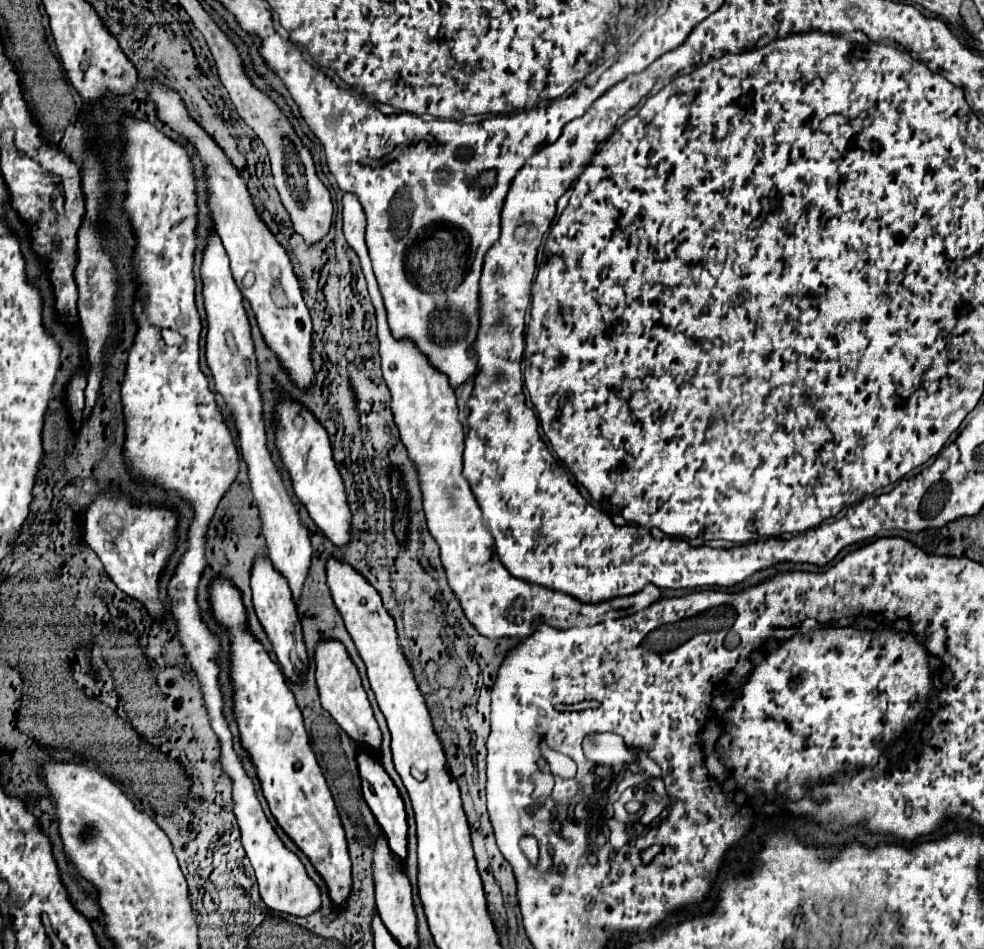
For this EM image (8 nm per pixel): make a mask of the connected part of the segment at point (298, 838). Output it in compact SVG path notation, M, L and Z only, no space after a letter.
M218 577L208 585L208 597L214 619L230 639L234 717L242 747L252 759L270 811L276 817L278 825L290 835L290 839L310 857L312 865L326 881L334 905L344 905L352 887L346 837L332 793L326 785L316 755L310 749L302 713L294 701L292 691L286 685L280 667L270 659L264 645L252 635L248 627L246 607L242 605L242 595L238 593L238 589L234 589L230 581L220 581Z

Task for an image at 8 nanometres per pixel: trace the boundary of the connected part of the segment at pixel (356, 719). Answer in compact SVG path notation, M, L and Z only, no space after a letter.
M322 637L322 641L318 641L318 645L316 645L314 661L316 661L316 685L320 691L322 707L336 719L336 723L350 735L350 739L354 739L358 745L370 747L372 751L380 751L382 733L374 719L366 691L362 687L360 673L358 673L356 665L350 661L346 647L340 641Z

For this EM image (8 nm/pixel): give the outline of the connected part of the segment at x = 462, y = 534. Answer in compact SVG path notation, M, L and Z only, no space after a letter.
M344 193L342 205L344 205L344 235L348 245L360 257L362 271L368 281L368 293L376 309L382 373L392 391L394 421L400 429L402 443L408 447L410 459L418 467L428 529L440 545L440 559L446 569L448 583L454 595L460 599L462 609L470 619L470 623L474 623L476 629L490 639L504 637L504 635L524 639L528 637L528 633L532 633L530 621L536 621L536 617L542 617L540 611L554 609L552 605L560 605L560 611L568 611L568 627L576 627L576 625L594 625L608 619L626 617L660 599L662 591L650 585L642 593L636 593L630 597L616 597L600 603L580 603L570 595L550 591L540 585L530 585L506 571L506 567L502 565L502 561L494 551L494 541L482 523L482 513L470 491L470 485L462 477L464 433L462 433L462 423L458 419L454 389L448 383L448 377L430 365L428 357L424 357L424 353L418 349L418 345L414 345L414 341L410 341L408 337L396 339L390 333L390 327L386 321L386 309L382 303L376 277L372 273L372 263L364 241L366 217L364 217L362 205L354 193Z

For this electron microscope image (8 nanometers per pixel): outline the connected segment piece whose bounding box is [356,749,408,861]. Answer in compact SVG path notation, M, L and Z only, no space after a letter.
M356 749L356 763L358 763L358 771L360 771L360 781L362 781L362 795L368 803L368 807L372 809L380 829L384 831L392 853L400 861L404 861L406 859L406 831L408 831L408 825L406 825L406 811L404 811L402 797L400 797L398 789L394 787L392 779L388 777L388 773L384 771L384 767L380 763L380 757L378 757L378 761L374 761L374 757L370 757L370 753L366 753L366 749Z

